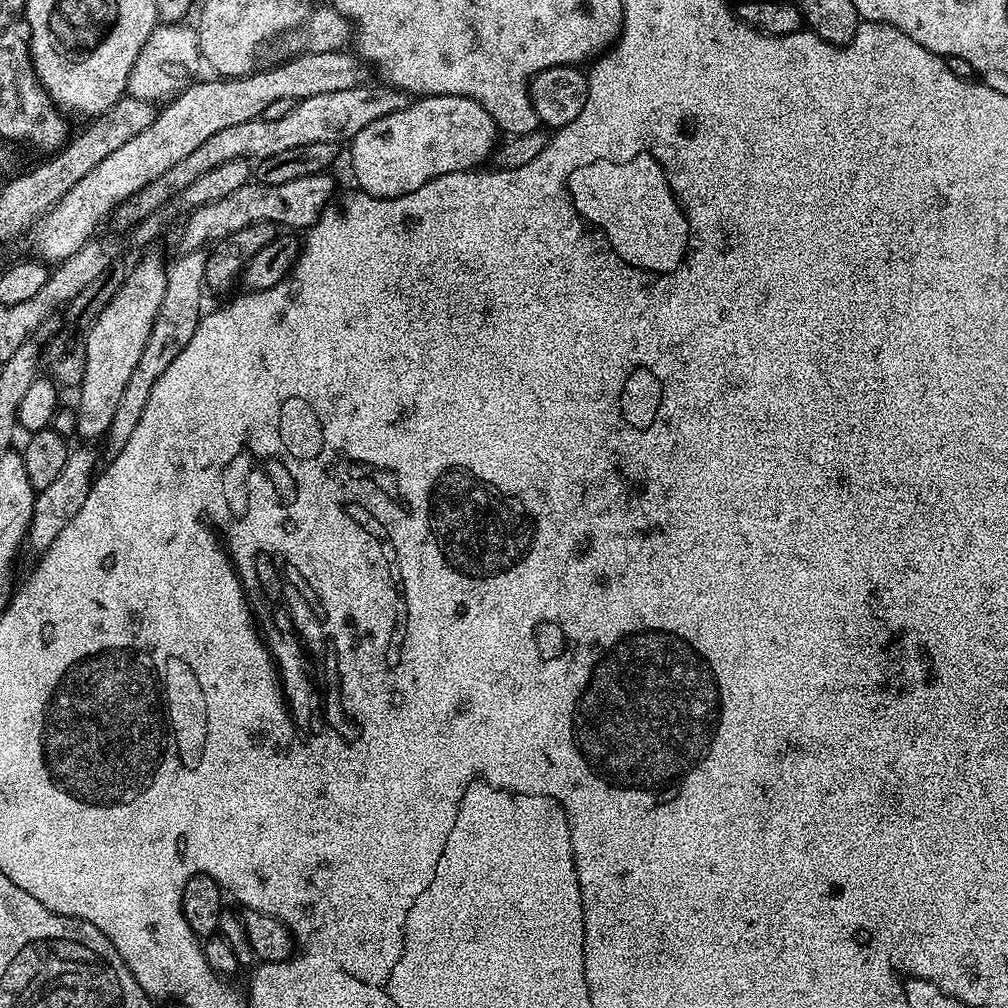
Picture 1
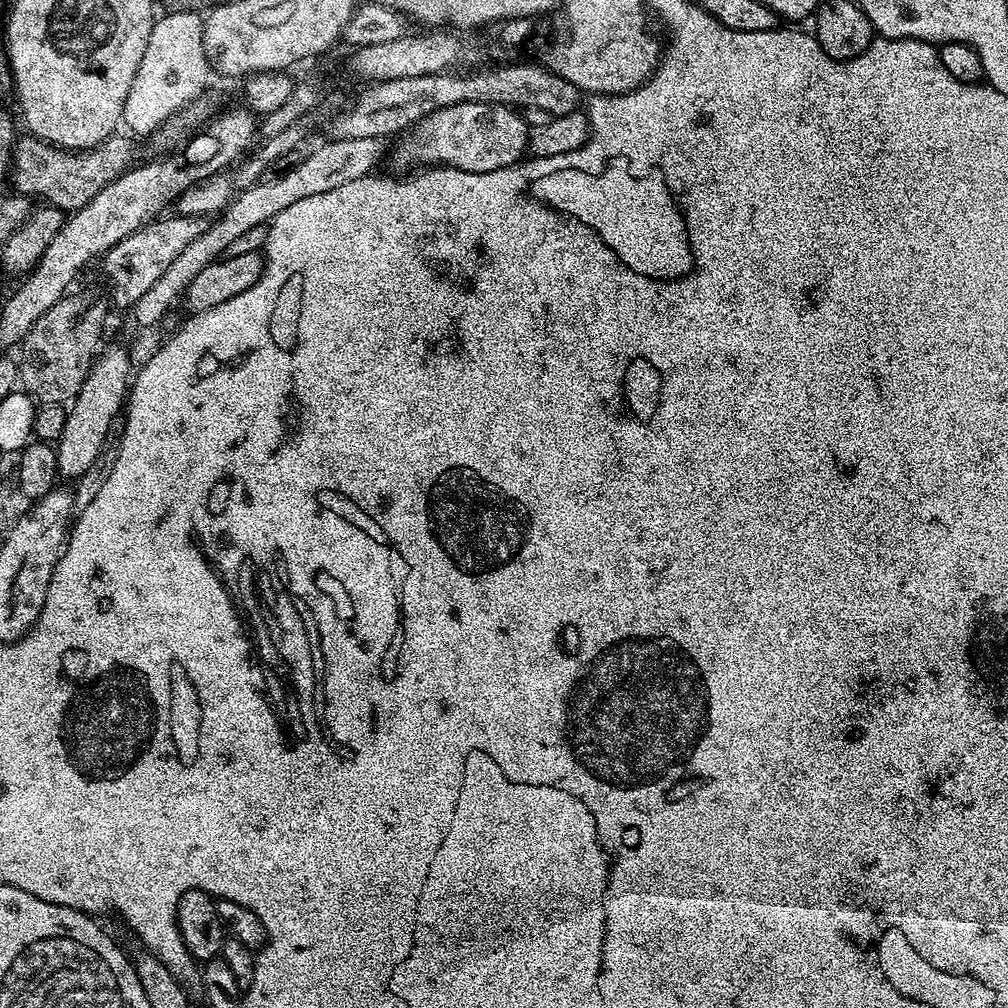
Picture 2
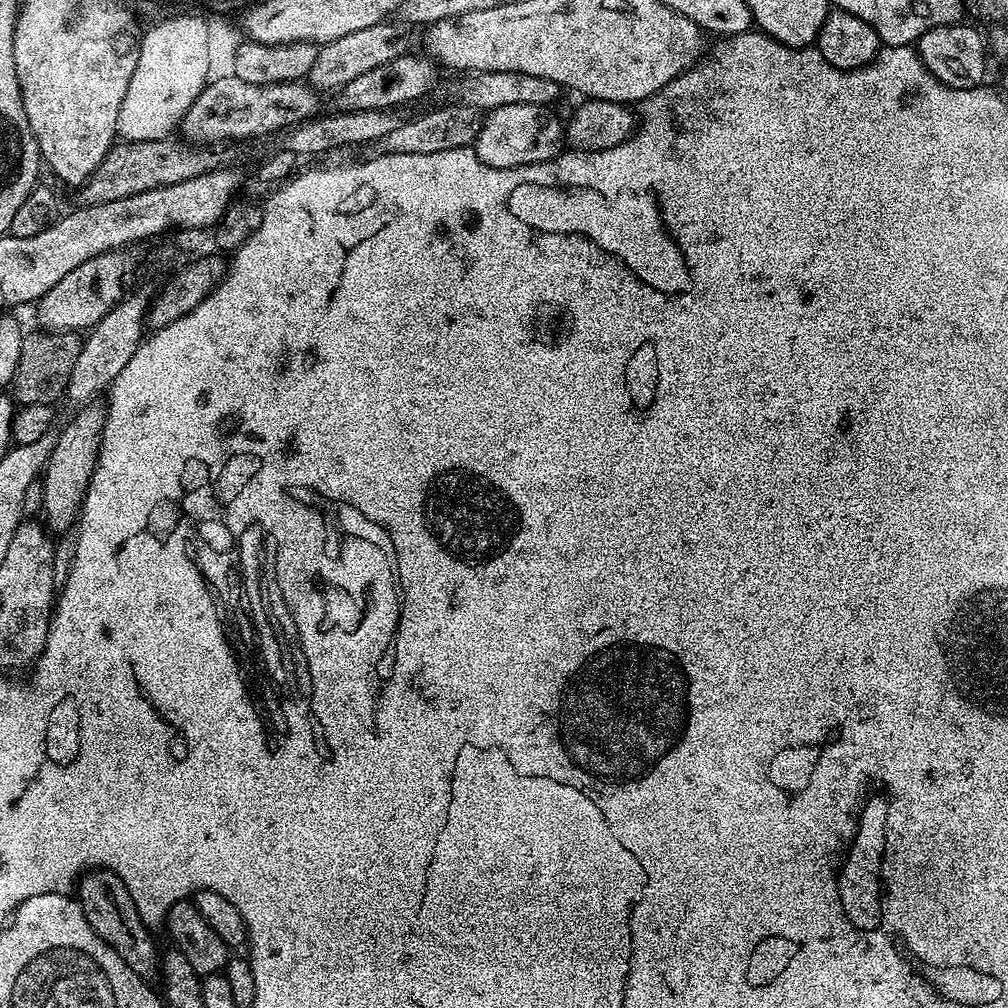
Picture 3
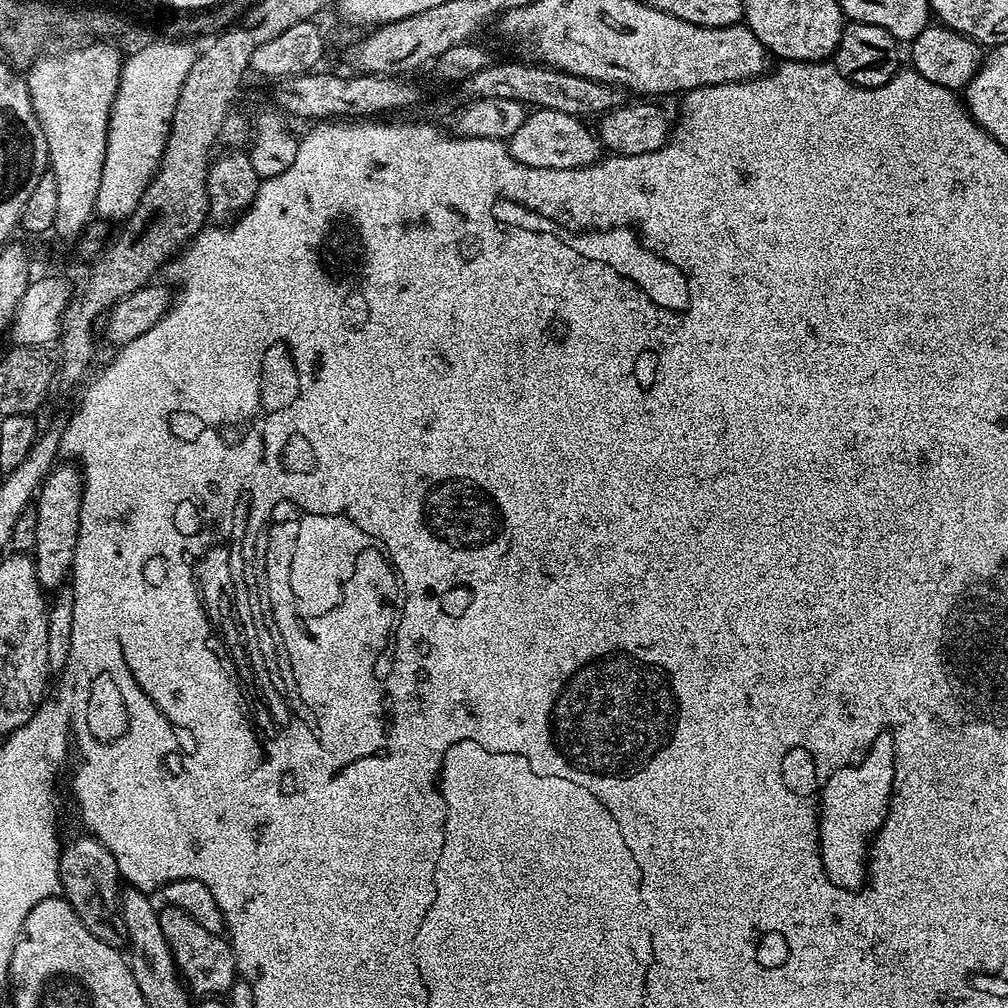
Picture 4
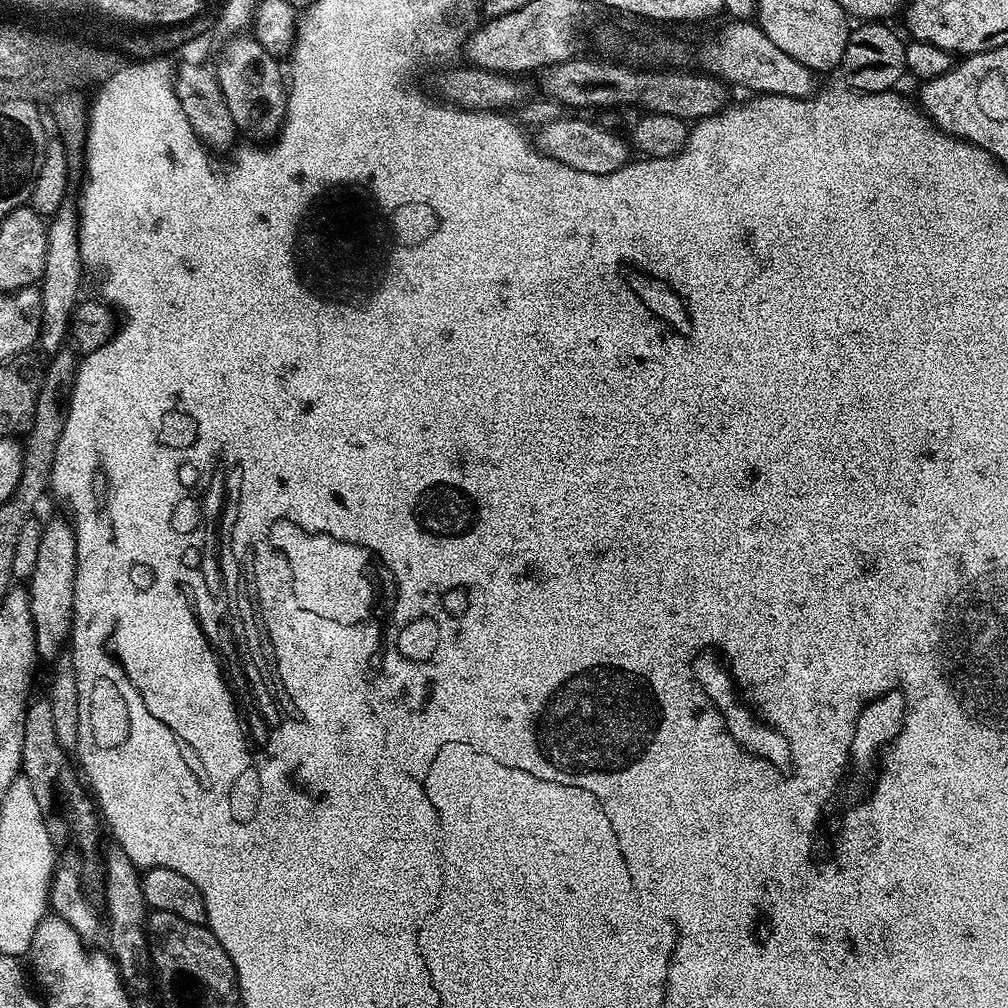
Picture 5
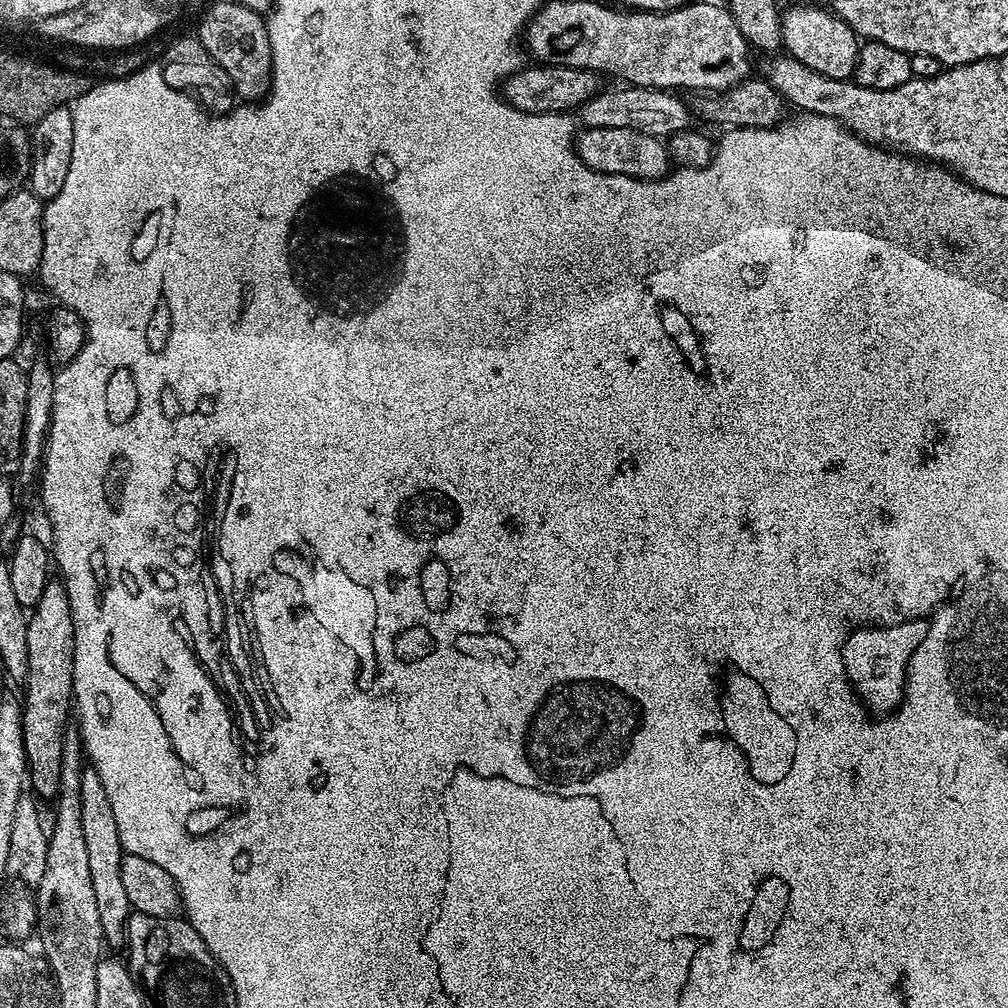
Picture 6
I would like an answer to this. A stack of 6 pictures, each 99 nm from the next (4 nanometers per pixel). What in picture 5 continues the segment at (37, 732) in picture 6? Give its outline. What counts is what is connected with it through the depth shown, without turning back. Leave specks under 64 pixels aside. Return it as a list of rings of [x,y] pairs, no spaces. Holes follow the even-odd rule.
[[[67,519],[47,521],[42,530],[42,543],[38,546],[38,559],[34,566],[34,574],[26,581],[36,639],[36,654],[41,661],[55,661],[69,643],[72,634],[74,578],[77,566],[76,529]]]

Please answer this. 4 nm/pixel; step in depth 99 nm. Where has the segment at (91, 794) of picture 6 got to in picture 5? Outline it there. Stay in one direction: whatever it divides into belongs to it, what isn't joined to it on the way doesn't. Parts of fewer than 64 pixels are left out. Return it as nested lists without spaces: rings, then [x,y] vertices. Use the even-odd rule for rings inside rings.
[[[115,842],[109,843],[109,848],[105,847],[102,852],[102,876],[104,872],[104,910],[106,918],[106,928],[108,924],[108,948],[116,961],[116,966],[120,970],[121,976],[133,989],[144,992],[148,988],[148,980],[144,976],[136,973],[136,963],[140,960],[140,955],[146,952],[146,928],[145,921],[148,919],[150,911],[142,898],[142,888],[140,886],[141,869],[137,868],[134,862],[130,862],[130,854],[122,850]]]

